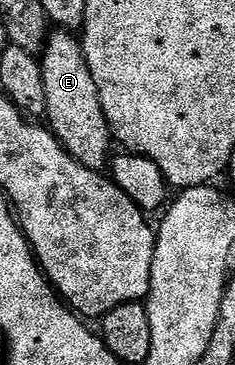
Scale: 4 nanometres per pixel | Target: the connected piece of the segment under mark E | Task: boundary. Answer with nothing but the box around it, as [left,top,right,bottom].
[40,29,112,171]

